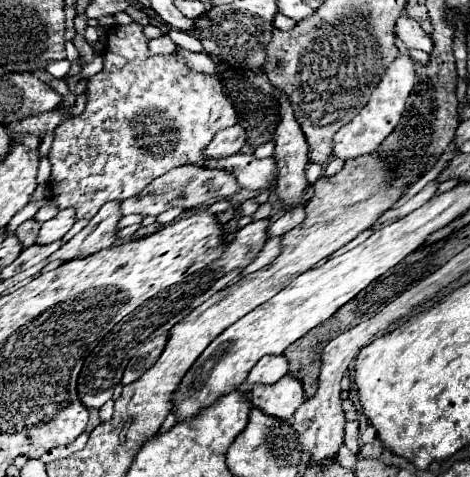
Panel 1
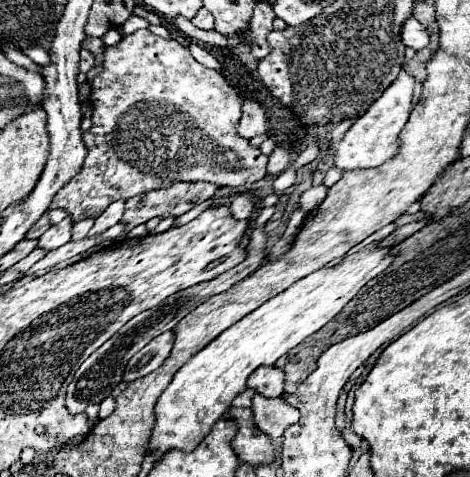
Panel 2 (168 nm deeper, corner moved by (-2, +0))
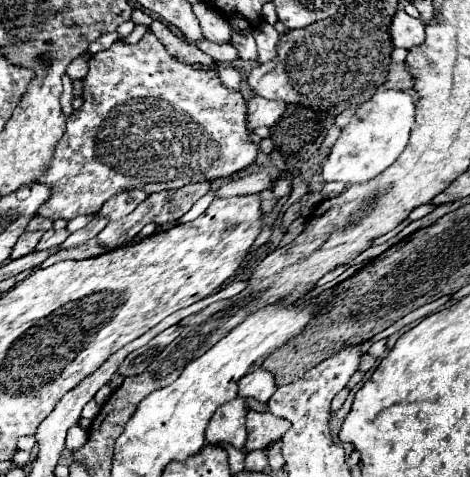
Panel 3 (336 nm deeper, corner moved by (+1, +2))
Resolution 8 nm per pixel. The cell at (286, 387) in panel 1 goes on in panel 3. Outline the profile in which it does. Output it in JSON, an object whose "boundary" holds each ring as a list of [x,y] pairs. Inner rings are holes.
{"boundary":[[[250,410],[246,416],[246,430],[248,430],[246,452],[268,448],[276,440],[280,440],[288,428],[290,428],[290,422],[284,422],[282,418],[276,418],[270,412]]]}

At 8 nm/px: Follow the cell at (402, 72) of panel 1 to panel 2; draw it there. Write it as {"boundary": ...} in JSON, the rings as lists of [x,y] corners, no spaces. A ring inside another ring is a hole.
{"boundary":[[[401,72],[399,78],[381,94],[379,100],[369,106],[369,110],[357,118],[357,122],[347,130],[345,138],[335,146],[335,166],[343,170],[355,168],[373,168],[387,162],[397,152],[397,136],[403,130],[405,122],[409,120],[411,100],[413,100],[413,86],[415,78],[407,72]]]}

